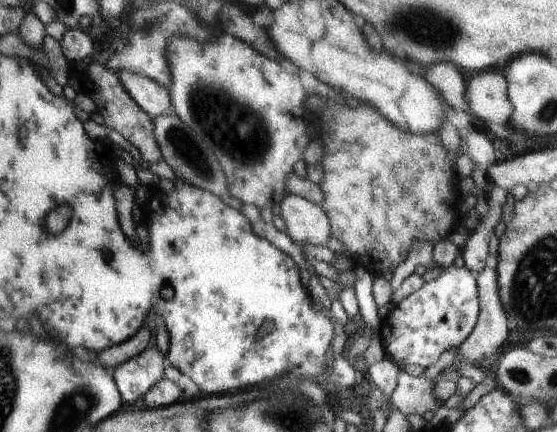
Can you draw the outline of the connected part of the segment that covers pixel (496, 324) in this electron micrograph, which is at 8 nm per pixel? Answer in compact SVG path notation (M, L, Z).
M492 262L486 265L480 273L475 275L475 278L481 307L477 324L474 326L472 333L465 339L465 342L457 349L454 361L450 365L447 365L438 379L434 381L442 378L455 382L459 378L456 363L458 363L458 365L460 365L460 363L471 363L472 365L478 366L484 359L492 357L492 355L506 343L506 339L508 339L508 319L502 307L500 296L498 295L497 273L494 263Z

